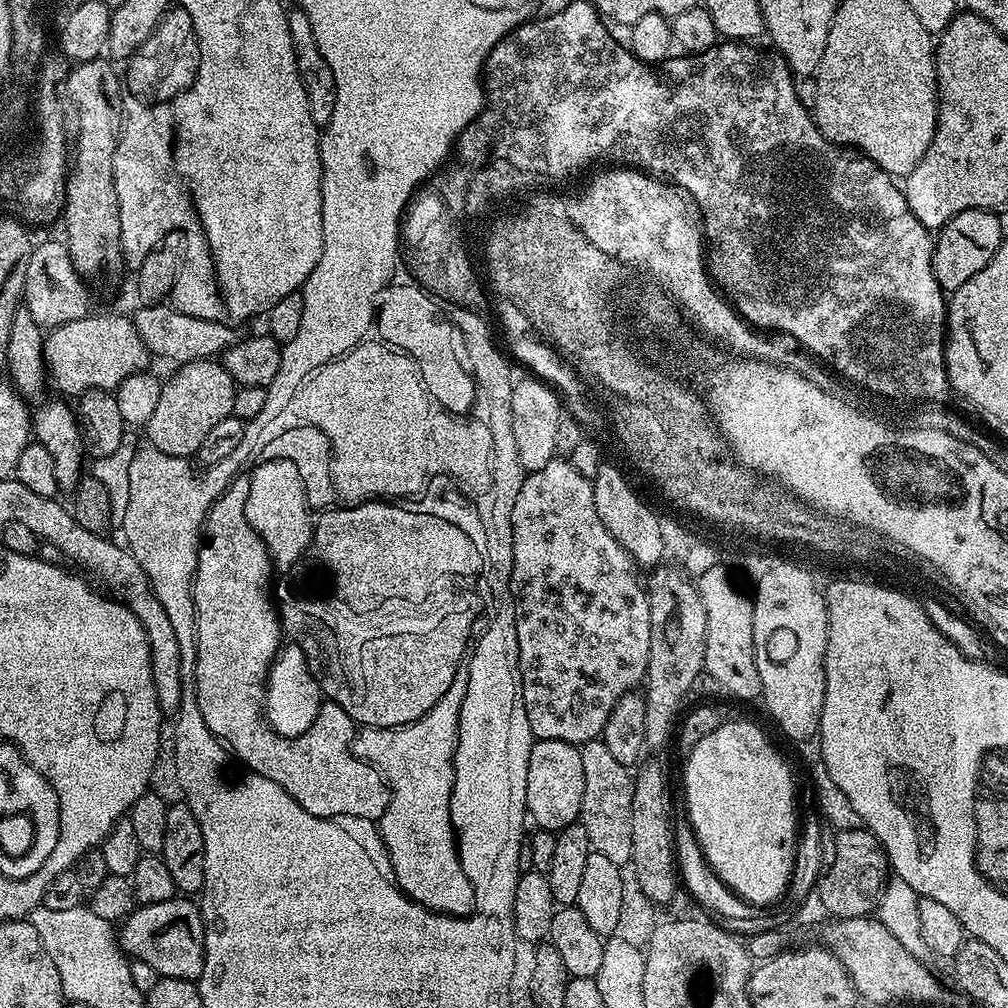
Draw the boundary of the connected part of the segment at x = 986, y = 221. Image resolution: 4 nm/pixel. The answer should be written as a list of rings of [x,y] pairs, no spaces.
[[[967,208],[939,229],[932,250],[932,269],[934,278],[945,293],[956,292],[962,282],[974,278],[974,274],[978,274],[978,270],[982,270],[982,266],[994,258],[1002,239],[1000,220],[997,213],[983,212],[981,208]]]

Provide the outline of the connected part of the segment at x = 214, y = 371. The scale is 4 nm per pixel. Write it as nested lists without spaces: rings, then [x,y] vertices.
[[[216,358],[192,360],[189,364],[179,365],[175,371],[169,380],[165,379],[160,385],[154,414],[150,414],[146,422],[147,443],[162,450],[162,454],[192,458],[197,455],[206,434],[222,419],[232,415],[238,385]]]

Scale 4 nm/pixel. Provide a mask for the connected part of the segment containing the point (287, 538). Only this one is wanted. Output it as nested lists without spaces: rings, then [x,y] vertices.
[[[261,459],[260,465],[246,481],[246,522],[262,538],[273,565],[287,570],[301,563],[305,550],[312,541],[314,512],[308,507],[308,491],[304,489],[298,466],[289,460]]]

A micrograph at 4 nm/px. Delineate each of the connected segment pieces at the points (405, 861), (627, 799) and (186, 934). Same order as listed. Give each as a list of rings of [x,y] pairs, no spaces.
[[[454,680],[438,698],[438,702],[422,718],[409,724],[393,724],[391,726],[364,726],[353,735],[350,741],[353,756],[379,768],[388,787],[392,789],[392,797],[378,821],[380,840],[388,851],[388,860],[392,863],[391,875],[404,895],[415,900],[417,904],[430,908],[445,916],[466,917],[472,915],[476,895],[472,889],[470,878],[460,865],[460,850],[456,839],[456,831],[452,828],[450,818],[450,794],[454,782],[454,754],[456,743],[460,737],[460,711],[462,698],[466,694],[468,680]]]
[[[603,739],[588,740],[579,745],[582,758],[582,778],[586,778],[586,790],[582,790],[582,806],[578,823],[586,830],[592,843],[591,851],[606,854],[610,862],[627,865],[632,858],[632,803],[634,802],[634,776],[629,768],[616,761],[606,750]]]
[[[188,898],[140,904],[119,925],[118,939],[125,956],[147,962],[161,977],[199,981],[204,965],[204,919]]]

